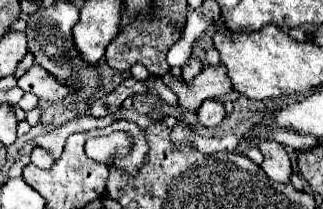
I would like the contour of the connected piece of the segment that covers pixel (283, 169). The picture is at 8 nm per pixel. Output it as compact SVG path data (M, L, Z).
M261 141L259 143L261 153L265 155L263 161L263 171L279 183L287 183L289 175L291 175L291 159L285 151L283 145L279 145L277 141Z

